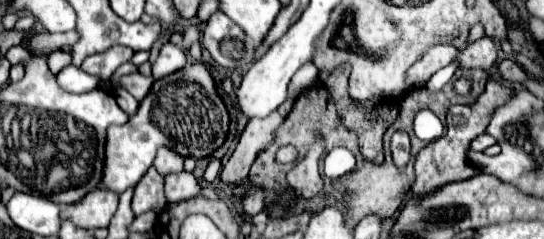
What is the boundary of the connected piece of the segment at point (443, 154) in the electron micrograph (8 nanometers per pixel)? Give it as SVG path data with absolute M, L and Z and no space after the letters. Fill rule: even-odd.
M492 80L488 82L486 92L476 100L472 105L457 104L450 107L446 117L446 134L434 142L430 142L428 146L424 146L418 152L416 158L416 182L412 184L412 192L414 194L426 194L446 182L456 182L456 180L464 180L470 176L476 176L478 172L474 172L474 168L468 166L468 158L466 152L470 148L470 142L484 132L484 128L488 126L490 118L492 118L492 110L500 104L504 104L514 92L504 88L502 84L494 84Z

